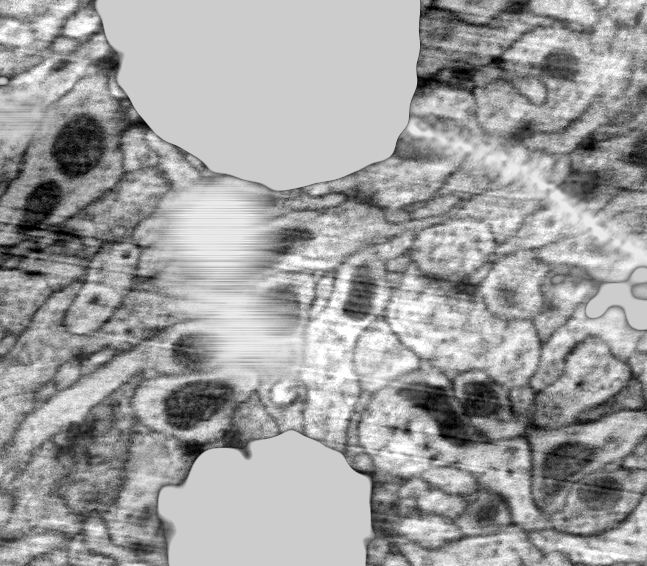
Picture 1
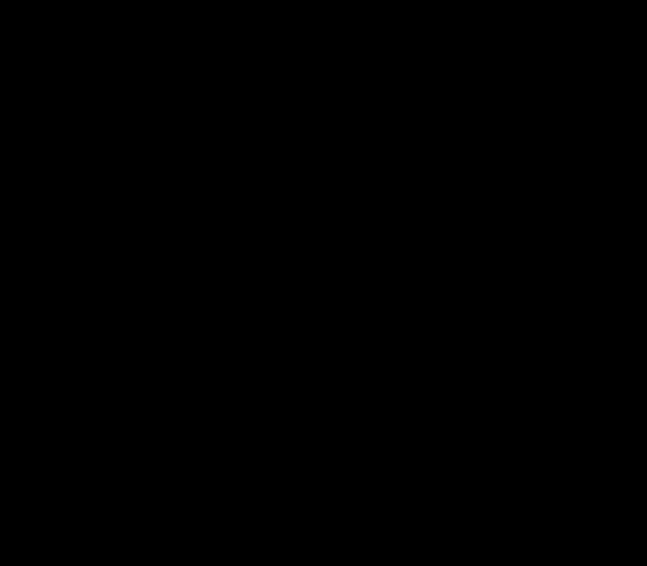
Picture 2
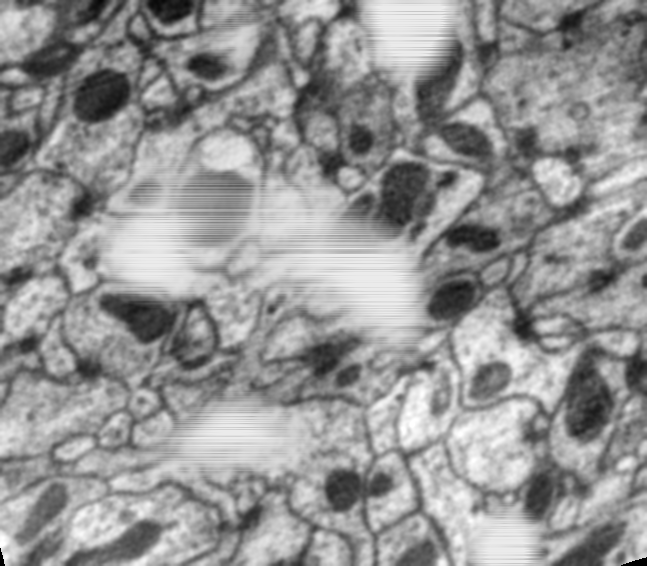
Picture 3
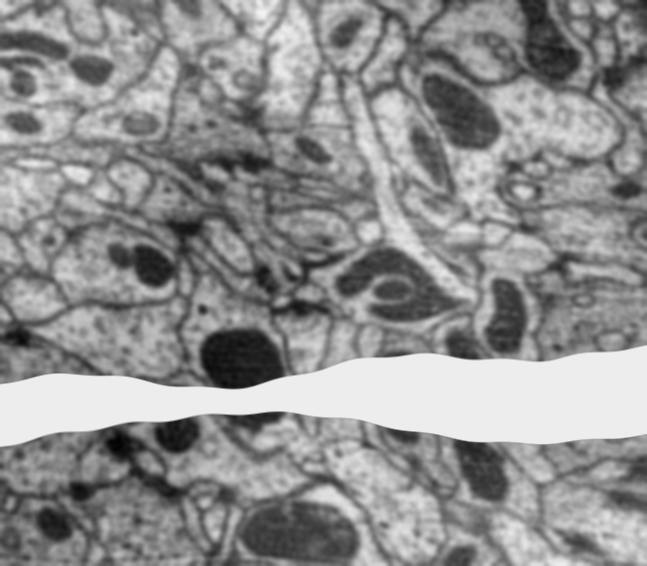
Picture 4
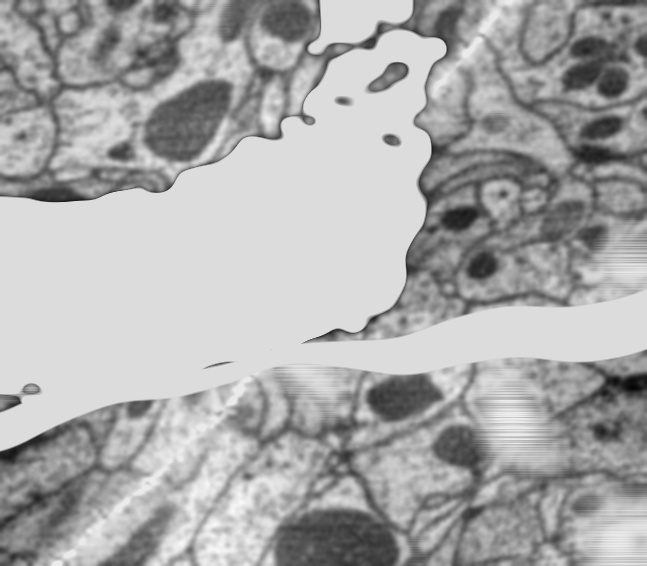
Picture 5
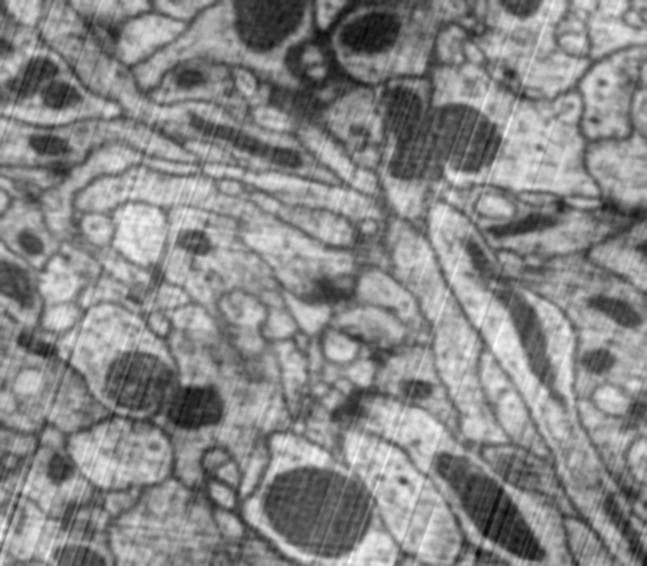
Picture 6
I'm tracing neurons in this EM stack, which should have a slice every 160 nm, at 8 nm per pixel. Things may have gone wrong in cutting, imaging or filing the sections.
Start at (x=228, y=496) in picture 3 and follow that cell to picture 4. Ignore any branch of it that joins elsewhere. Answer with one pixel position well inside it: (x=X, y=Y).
(x=142, y=116)

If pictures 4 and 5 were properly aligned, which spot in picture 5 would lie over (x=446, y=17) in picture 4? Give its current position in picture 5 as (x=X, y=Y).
(x=201, y=31)

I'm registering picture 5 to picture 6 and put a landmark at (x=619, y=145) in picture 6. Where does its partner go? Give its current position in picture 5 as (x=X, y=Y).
(x=29, y=123)

